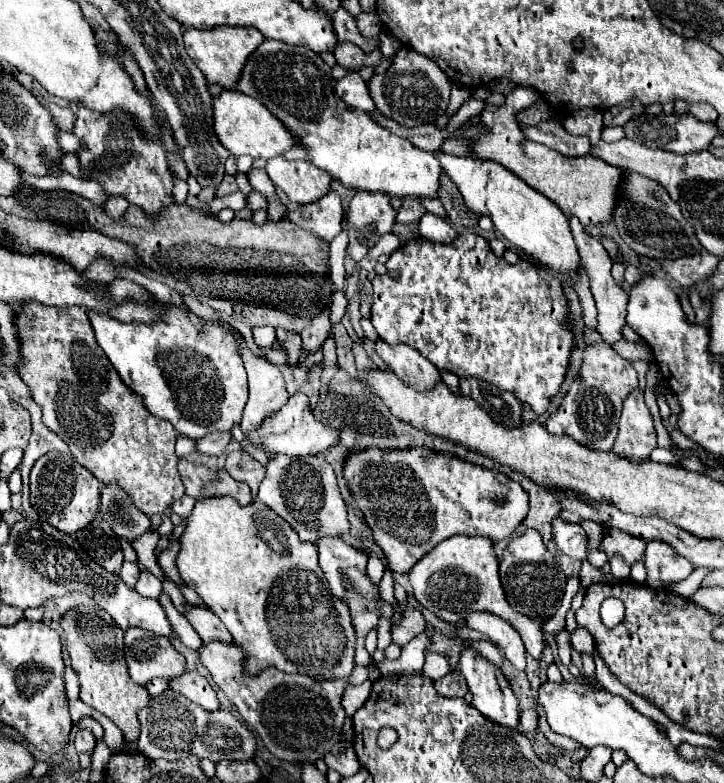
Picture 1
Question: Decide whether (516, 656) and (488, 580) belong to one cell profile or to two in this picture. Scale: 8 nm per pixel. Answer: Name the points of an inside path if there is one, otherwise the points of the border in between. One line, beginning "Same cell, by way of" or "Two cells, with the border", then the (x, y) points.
Two cells, with the border (464, 622), (465, 618), (472, 612), (483, 611), (496, 614), (515, 628), (521, 640), (523, 640), (526, 653)

